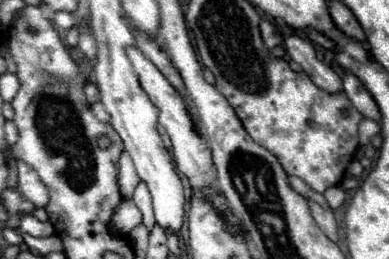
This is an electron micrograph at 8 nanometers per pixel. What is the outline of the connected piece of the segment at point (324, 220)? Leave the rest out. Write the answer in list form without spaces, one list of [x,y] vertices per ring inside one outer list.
[[[308,199],[308,205],[310,205],[314,221],[324,231],[324,235],[328,235],[328,239],[332,239],[332,241],[338,241],[338,227],[336,227],[336,219],[334,219],[332,211],[322,209],[316,201],[310,201],[310,199]]]

